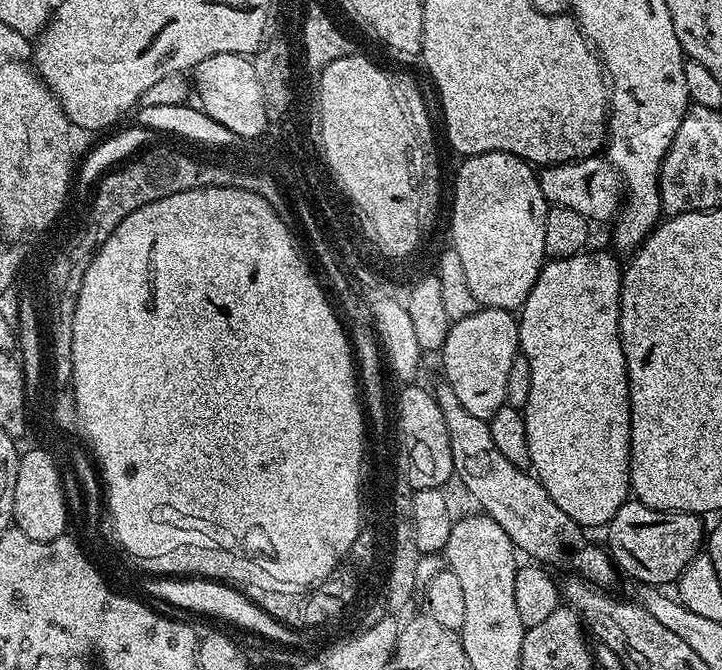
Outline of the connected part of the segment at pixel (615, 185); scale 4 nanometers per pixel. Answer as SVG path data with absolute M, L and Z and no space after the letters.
M603 155L587 156L585 160L571 160L565 164L550 164L538 172L540 189L553 208L566 206L566 210L578 210L589 222L611 221L620 211L622 181L616 167Z

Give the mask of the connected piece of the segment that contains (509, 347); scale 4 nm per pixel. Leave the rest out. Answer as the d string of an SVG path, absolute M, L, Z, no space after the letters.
M477 307L470 318L462 318L455 321L452 328L446 334L446 342L440 347L438 359L444 367L443 383L454 390L458 402L462 402L464 409L474 414L474 418L482 418L489 421L494 414L498 414L500 408L506 404L506 381L510 375L510 366L514 358L520 352L520 326L517 317L506 308Z

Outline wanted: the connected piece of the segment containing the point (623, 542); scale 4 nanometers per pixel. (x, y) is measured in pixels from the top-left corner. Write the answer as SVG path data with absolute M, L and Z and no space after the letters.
M632 498L628 503L623 504L614 514L614 518L609 520L606 525L608 531L607 551L610 553L613 561L618 565L621 573L629 572L633 576L633 581L641 584L654 584L657 586L668 586L671 582L679 581L680 575L684 572L691 560L701 555L702 549L706 544L706 528L699 515L695 512L656 512L648 508L639 500Z

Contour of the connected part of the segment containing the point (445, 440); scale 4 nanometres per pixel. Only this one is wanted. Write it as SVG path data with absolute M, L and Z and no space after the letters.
M412 382L400 392L396 400L396 417L394 423L401 431L401 442L407 455L407 471L410 489L438 488L443 489L444 483L453 479L452 451L450 450L450 434L446 434L446 418L442 418L442 406L438 406L435 395L424 388L419 388L419 383Z

